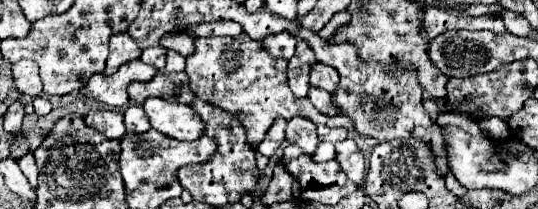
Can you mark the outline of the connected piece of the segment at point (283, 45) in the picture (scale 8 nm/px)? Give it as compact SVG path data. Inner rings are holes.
M279 33L277 37L267 37L265 41L261 41L265 45L265 49L269 49L269 53L273 57L283 57L283 59L291 59L295 53L295 45L297 39L289 37L289 33Z

